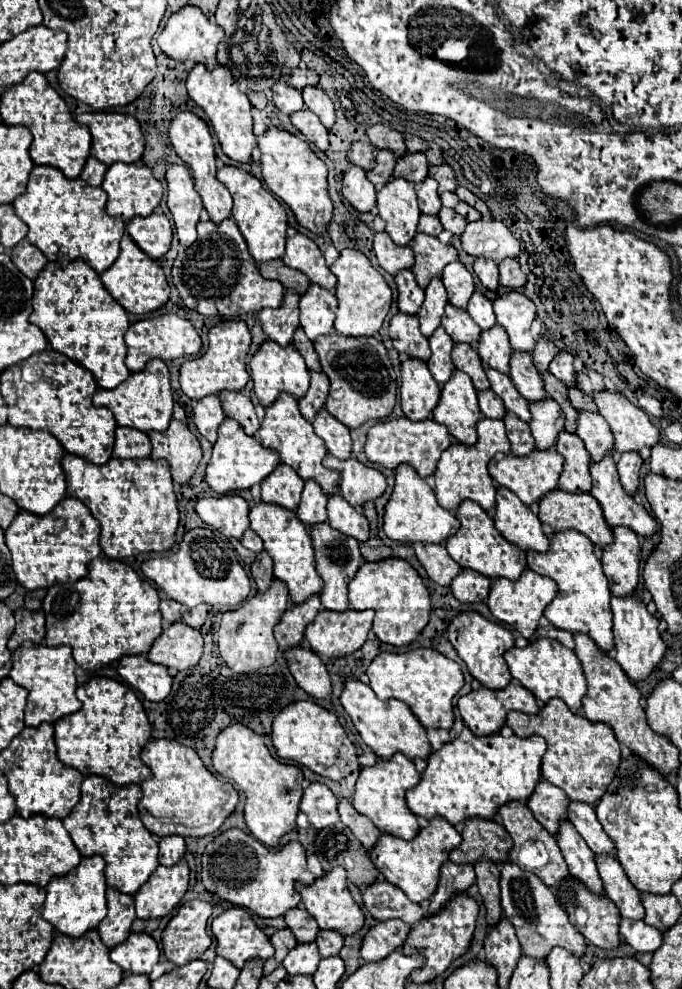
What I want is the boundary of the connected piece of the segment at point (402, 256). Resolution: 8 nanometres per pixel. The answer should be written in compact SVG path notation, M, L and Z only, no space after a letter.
M387 232L375 234L373 250L377 254L379 266L391 276L395 276L399 270L413 268L413 250L409 246L397 246Z

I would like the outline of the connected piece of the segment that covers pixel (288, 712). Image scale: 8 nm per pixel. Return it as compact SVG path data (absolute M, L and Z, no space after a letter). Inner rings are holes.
M303 700L303 702L293 702L287 708L283 708L273 722L271 740L273 740L273 746L275 746L279 758L307 766L315 774L329 778L333 782L339 782L359 770L357 748L351 744L347 732L339 724L337 716L331 714L329 710L321 708L315 702Z

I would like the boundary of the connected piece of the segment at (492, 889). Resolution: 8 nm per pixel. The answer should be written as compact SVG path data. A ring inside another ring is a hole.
M481 860L475 868L475 874L477 874L479 894L483 896L483 904L487 908L487 924L495 926L503 916L501 898L499 898L499 866L489 860Z

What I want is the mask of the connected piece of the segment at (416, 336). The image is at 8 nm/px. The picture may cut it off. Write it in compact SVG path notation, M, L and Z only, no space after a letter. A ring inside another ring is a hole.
M395 314L389 326L389 336L393 340L395 350L403 358L419 358L419 360L429 360L429 344L427 338L419 332L417 316L407 316L407 314Z

